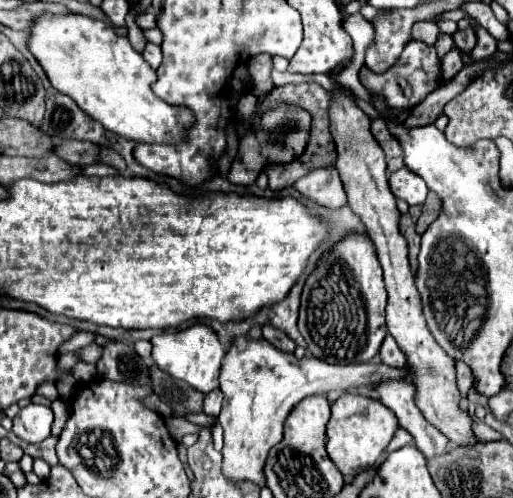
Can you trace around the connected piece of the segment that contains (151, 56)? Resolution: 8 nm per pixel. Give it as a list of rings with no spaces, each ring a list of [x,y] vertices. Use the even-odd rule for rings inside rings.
[[[148,43],[142,51],[142,57],[148,61],[148,65],[152,69],[158,69],[158,65],[162,63],[162,51],[160,51],[160,45],[154,45],[154,43]]]

